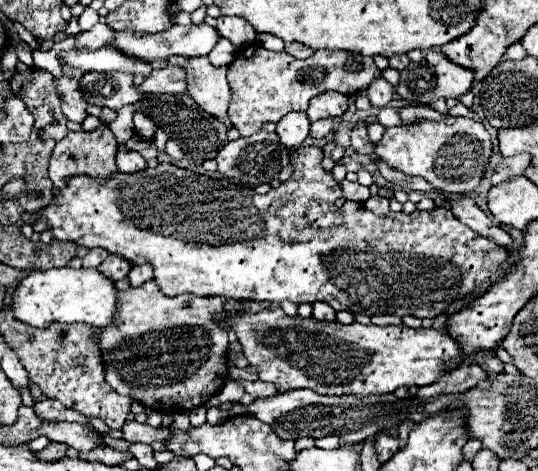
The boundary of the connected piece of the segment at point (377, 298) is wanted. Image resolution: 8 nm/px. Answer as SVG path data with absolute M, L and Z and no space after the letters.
M301 146L291 154L291 164L295 168L293 176L283 182L279 188L271 188L267 194L257 194L253 188L245 186L235 186L227 184L223 178L209 178L201 176L183 168L177 168L173 164L159 164L157 168L145 168L135 174L115 174L109 180L97 180L89 176L73 176L67 184L65 190L61 190L45 210L41 210L39 218L31 214L23 214L23 220L33 224L35 232L43 232L47 226L53 230L53 238L57 240L71 240L75 244L87 246L87 248L105 248L113 254L119 254L127 258L133 264L143 264L149 262L155 268L153 278L157 280L161 292L165 296L179 296L179 294L197 294L197 296L221 296L221 298L235 298L235 300L257 300L257 302L285 302L291 300L295 304L315 304L315 302L325 302L331 308L347 310L353 314L367 314L367 316L377 316L377 314L395 314L395 316L417 316L417 318L435 318L437 314L443 314L451 302L461 302L469 298L469 290L479 290L487 286L493 278L493 274L501 268L501 264L507 262L507 250L497 246L491 240L485 240L477 232L473 232L469 226L459 222L449 208L433 208L431 212L419 212L415 210L413 214L405 212L389 212L387 216L375 216L369 212L361 202L351 202L343 198L341 186L333 180L333 174L325 172L321 168L323 160L323 150L317 146Z

